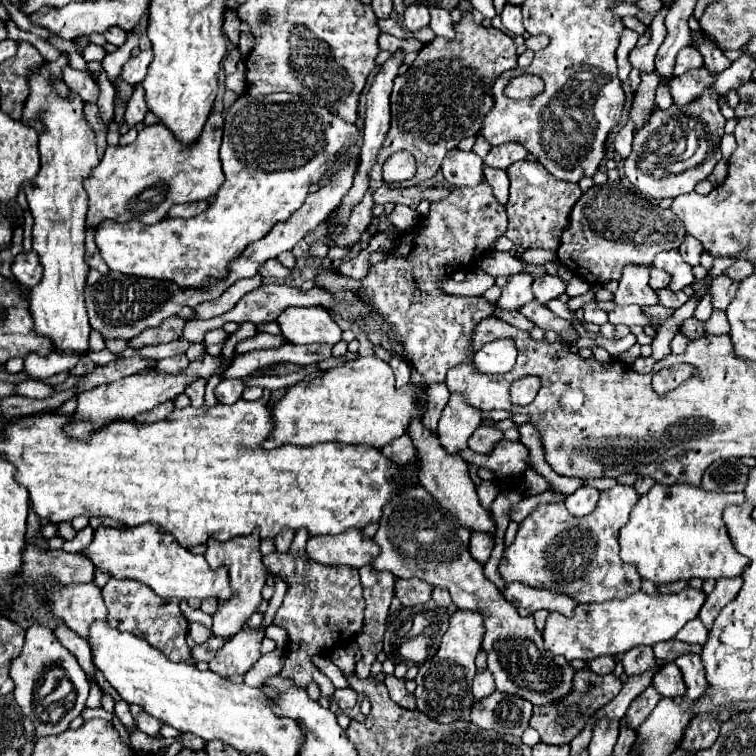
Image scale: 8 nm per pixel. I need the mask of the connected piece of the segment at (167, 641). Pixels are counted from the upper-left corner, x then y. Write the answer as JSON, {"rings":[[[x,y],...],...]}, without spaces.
{"rings":[[[110,578],[108,584],[102,588],[102,596],[108,608],[106,622],[118,630],[130,630],[134,636],[144,638],[150,646],[158,648],[162,654],[176,658],[176,660],[188,660],[188,664],[194,664],[190,660],[190,648],[186,644],[188,636],[188,620],[180,612],[178,600],[162,600],[156,596],[146,584],[136,580],[114,580]]]}

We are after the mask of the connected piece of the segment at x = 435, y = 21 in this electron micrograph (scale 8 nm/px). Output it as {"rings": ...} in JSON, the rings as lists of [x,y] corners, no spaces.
{"rings":[[[432,6],[430,8],[430,28],[436,32],[436,36],[442,36],[446,40],[454,38],[454,26],[452,26],[452,18],[450,18],[450,12],[448,10],[442,10],[438,6]]]}

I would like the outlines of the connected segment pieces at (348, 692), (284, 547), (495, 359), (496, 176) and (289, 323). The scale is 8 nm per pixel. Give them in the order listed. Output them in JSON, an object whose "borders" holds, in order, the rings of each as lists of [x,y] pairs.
{"borders":[[[[352,688],[336,690],[336,692],[334,692],[334,700],[336,700],[336,704],[340,706],[342,712],[348,712],[348,710],[352,710],[354,704],[356,704],[356,692],[354,692]]],[[[286,528],[286,532],[280,532],[276,536],[276,550],[288,552],[288,546],[292,544],[292,538],[294,538],[294,532],[290,532],[290,528]]],[[[512,340],[490,342],[474,354],[474,364],[482,374],[510,372],[516,364],[516,346]]],[[[486,166],[486,168],[484,168],[484,176],[486,176],[488,184],[492,186],[496,200],[498,200],[500,204],[506,204],[506,200],[508,200],[508,186],[510,186],[506,172]]],[[[322,306],[286,308],[278,316],[280,332],[292,344],[336,344],[340,342],[340,328]]]]}

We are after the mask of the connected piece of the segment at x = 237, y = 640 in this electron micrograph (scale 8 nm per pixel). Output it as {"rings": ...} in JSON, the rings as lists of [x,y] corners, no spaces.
{"rings":[[[244,628],[242,632],[234,634],[210,660],[210,670],[222,678],[230,676],[244,676],[254,662],[262,656],[260,642],[264,638],[262,628]]]}

